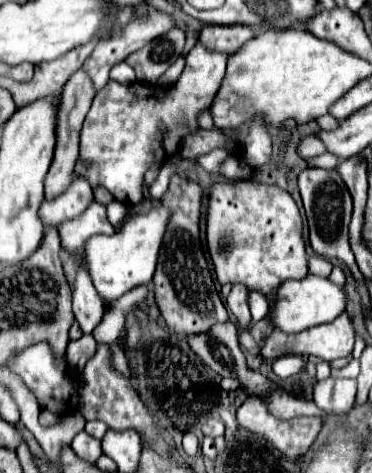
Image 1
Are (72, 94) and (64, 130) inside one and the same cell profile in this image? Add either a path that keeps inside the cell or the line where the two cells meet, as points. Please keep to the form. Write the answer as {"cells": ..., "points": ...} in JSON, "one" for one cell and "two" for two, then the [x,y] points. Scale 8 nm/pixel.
{"cells":"one","points":[[64,120]]}

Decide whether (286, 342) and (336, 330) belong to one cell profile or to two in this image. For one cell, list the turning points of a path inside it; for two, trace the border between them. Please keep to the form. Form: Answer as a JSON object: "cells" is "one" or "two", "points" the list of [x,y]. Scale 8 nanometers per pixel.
{"cells":"one","points":[[311,340]]}

